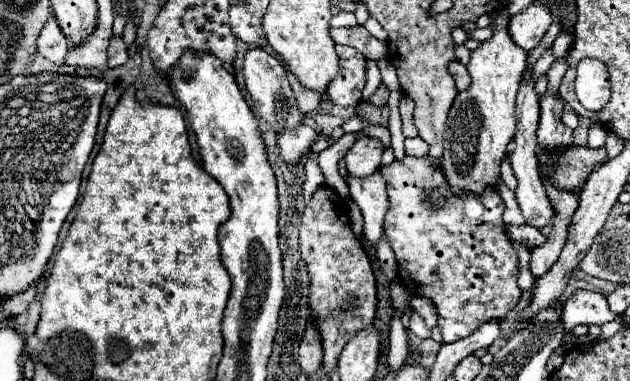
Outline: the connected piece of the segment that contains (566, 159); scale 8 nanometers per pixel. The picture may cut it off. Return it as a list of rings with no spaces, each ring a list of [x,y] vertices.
[[[569,147],[565,151],[543,153],[539,151],[539,161],[553,165],[553,183],[567,191],[581,191],[585,177],[607,157],[605,147],[587,149],[587,147]]]

